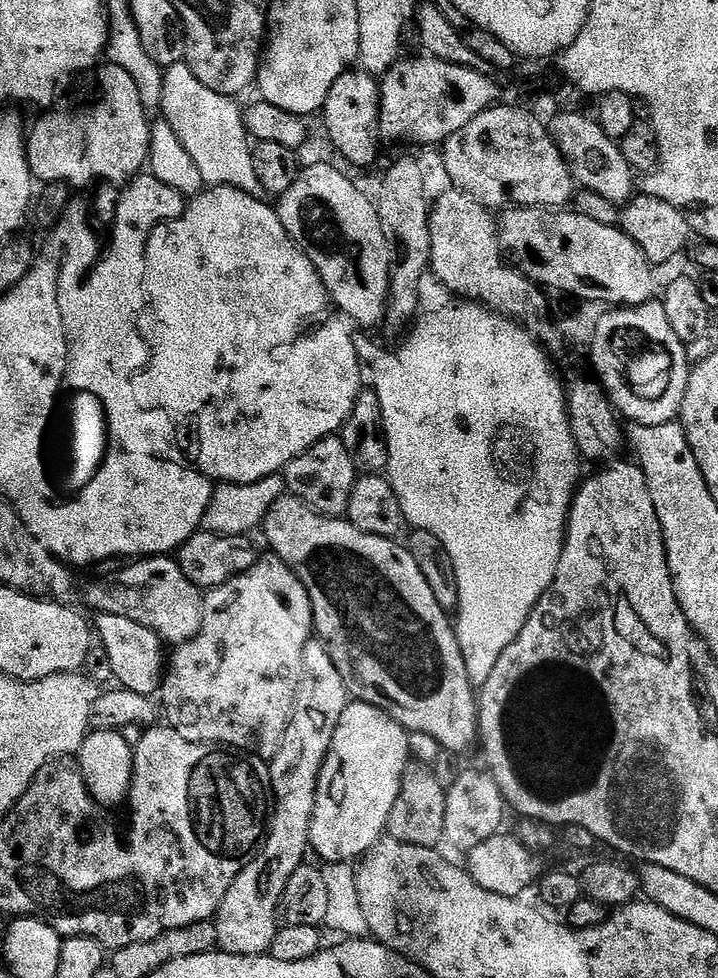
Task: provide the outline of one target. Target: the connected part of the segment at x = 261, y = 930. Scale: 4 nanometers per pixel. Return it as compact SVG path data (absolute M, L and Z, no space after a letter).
M268 858L249 859L240 869L240 873L232 880L226 890L219 908L216 910L216 936L220 939L219 947L225 952L237 952L240 956L258 956L271 949L278 931L276 924L276 907L281 907L286 885L282 878L268 880L270 876L264 872Z

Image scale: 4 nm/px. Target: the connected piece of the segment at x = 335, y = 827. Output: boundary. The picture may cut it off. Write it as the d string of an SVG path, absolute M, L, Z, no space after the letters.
M350 702L345 705L340 716L342 724L338 724L334 730L334 738L330 742L318 778L308 835L311 851L316 851L321 856L321 861L330 864L355 861L365 852L369 852L385 835L402 780L396 780L396 776L392 776L394 780L388 786L370 784L370 778L374 778L374 760L370 772L374 738L370 740L370 736L374 736L372 730L378 730L376 736L392 732L392 736L396 736L400 742L400 736L406 731L390 730L390 724L399 726L400 721L372 704Z

